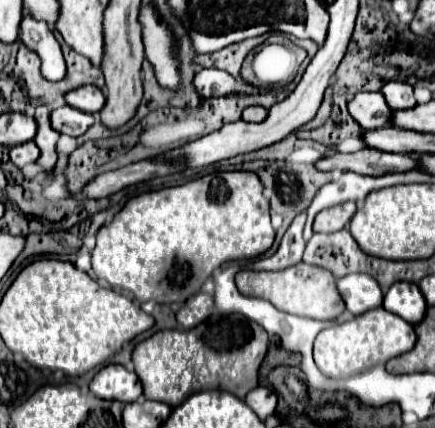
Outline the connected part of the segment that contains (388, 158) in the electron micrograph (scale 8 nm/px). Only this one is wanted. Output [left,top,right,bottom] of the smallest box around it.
[315,149,417,175]

